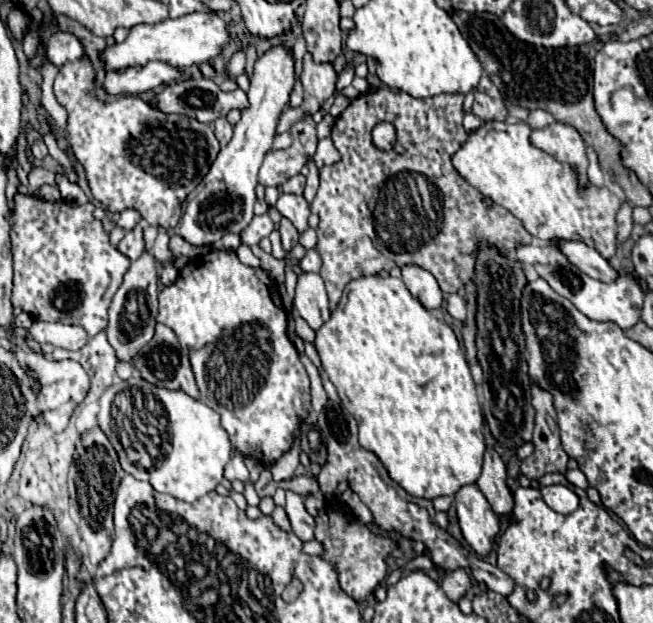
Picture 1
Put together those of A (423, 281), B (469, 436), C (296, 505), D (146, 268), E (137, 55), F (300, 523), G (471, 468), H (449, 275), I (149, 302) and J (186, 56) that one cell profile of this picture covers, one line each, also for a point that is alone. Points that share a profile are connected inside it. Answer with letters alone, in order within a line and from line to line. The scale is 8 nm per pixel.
A
B G
C F
D I
E J
H

